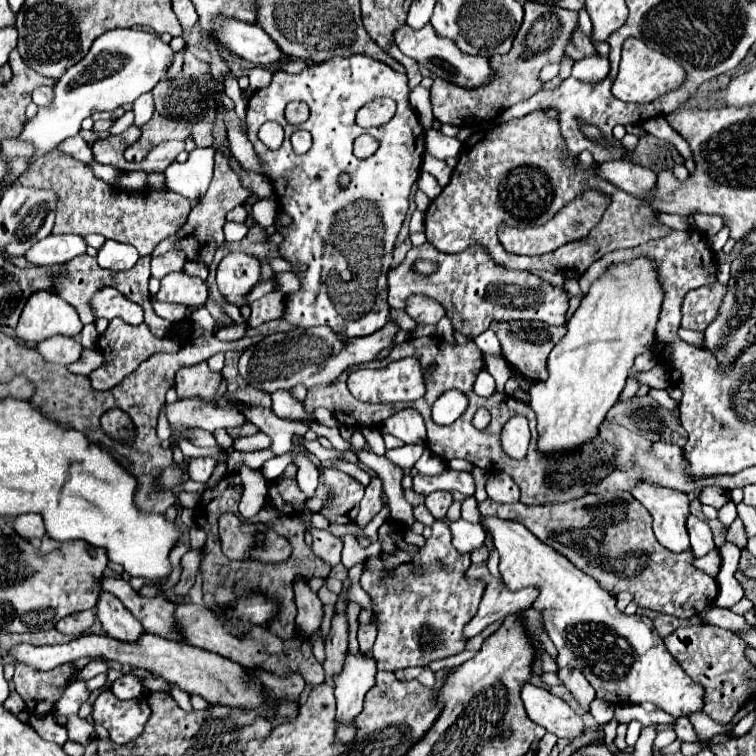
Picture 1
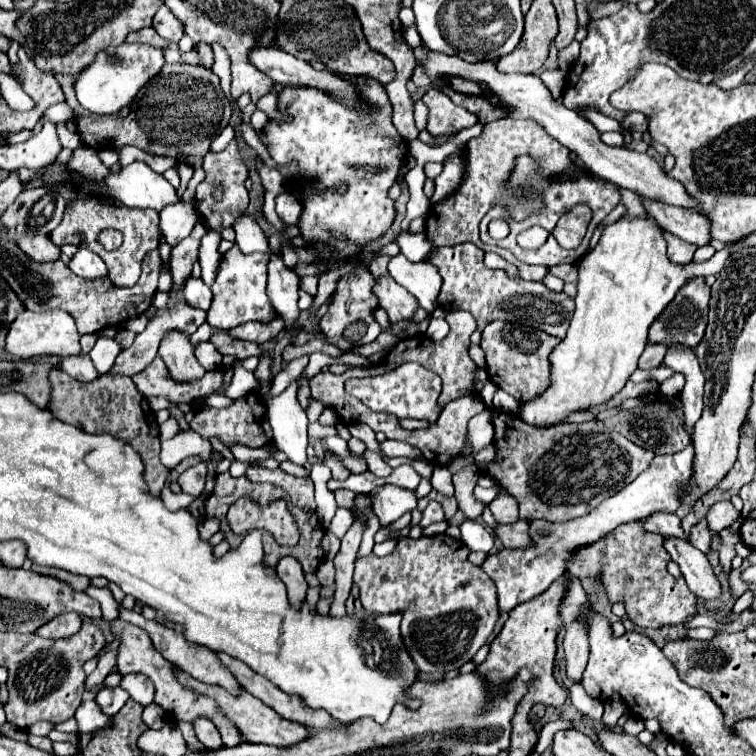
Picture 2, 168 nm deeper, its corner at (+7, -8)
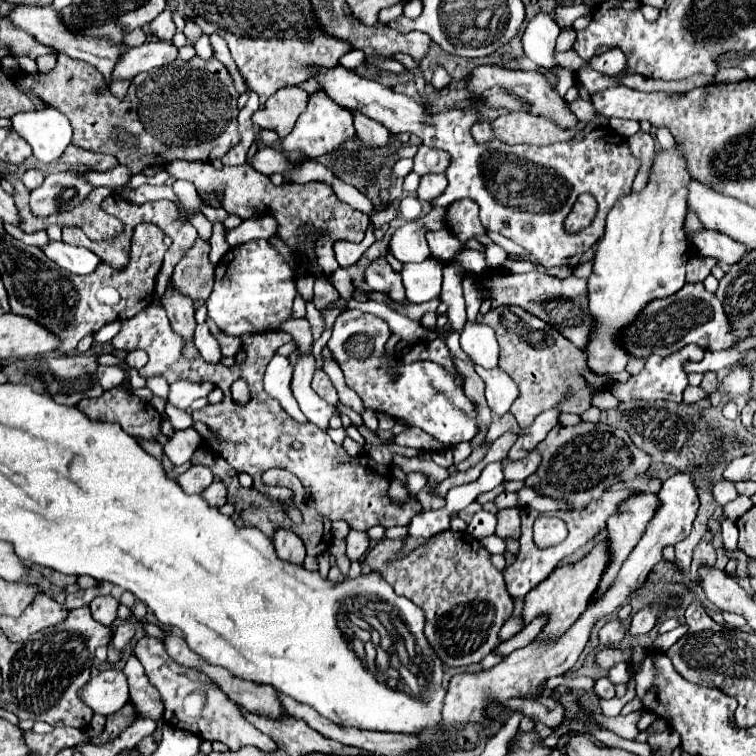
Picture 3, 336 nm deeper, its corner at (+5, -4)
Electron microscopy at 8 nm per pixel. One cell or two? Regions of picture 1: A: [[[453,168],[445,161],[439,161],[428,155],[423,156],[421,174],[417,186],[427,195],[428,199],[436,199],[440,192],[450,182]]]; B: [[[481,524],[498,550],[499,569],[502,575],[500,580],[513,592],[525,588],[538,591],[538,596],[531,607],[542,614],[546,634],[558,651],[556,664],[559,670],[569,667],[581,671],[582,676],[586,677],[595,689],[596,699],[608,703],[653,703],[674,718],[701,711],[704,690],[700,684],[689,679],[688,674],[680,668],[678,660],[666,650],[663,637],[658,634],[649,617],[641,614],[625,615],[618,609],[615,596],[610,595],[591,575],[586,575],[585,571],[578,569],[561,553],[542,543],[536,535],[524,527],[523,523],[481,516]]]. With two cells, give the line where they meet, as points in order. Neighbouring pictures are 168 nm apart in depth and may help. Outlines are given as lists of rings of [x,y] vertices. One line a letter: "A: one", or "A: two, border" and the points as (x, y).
A: two, border (421, 172), (429, 172), (443, 187)
B: one

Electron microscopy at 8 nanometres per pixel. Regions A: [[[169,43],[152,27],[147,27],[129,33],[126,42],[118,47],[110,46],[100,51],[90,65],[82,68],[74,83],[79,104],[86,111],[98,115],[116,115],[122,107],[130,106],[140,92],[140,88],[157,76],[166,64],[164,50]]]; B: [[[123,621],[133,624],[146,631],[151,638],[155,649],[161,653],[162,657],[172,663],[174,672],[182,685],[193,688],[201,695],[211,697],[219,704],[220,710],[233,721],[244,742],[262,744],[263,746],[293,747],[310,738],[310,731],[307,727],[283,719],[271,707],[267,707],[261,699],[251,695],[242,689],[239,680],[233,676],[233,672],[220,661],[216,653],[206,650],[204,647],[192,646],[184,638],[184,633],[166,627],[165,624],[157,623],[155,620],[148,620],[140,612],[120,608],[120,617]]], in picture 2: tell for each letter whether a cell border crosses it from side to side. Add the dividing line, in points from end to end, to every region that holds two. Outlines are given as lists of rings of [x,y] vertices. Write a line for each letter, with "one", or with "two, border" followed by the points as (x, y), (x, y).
A: two, border (126, 42), (147, 42), (164, 49)
B: two, border (173, 666), (183, 670), (200, 682), (221, 686), (231, 694), (238, 695), (242, 689)

